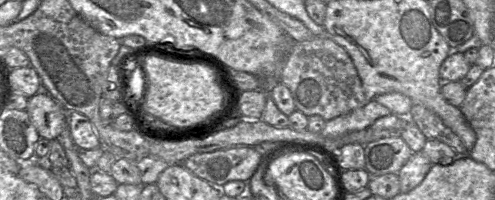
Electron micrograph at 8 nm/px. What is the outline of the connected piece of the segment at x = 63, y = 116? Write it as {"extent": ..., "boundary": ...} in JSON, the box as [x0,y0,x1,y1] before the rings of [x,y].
{"extent":[26,90,67,139],"boundary":[[[45,90],[28,99],[26,111],[40,137],[57,139],[67,126],[67,113]]]}

